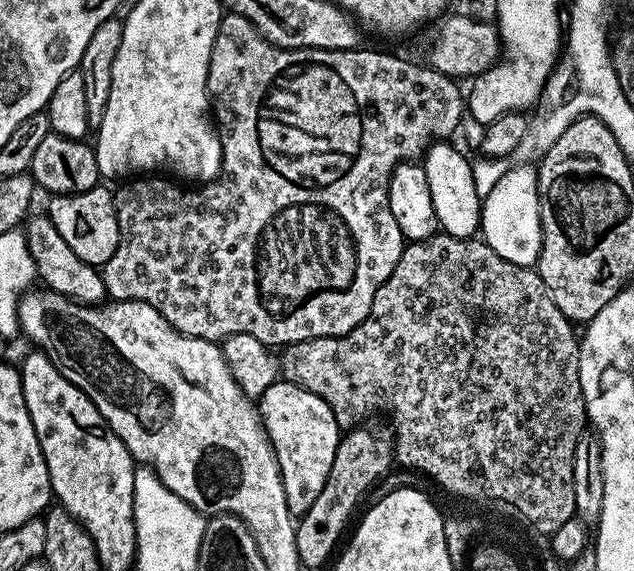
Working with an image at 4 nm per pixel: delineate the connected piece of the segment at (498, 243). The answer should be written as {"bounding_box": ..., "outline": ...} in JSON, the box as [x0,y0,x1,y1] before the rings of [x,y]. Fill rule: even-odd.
{"bounding_box":[479,166,541,267],"outline":[[[510,166],[499,185],[484,196],[479,235],[499,257],[520,267],[536,264],[541,252],[541,194],[537,191],[537,173],[532,166]]]}

